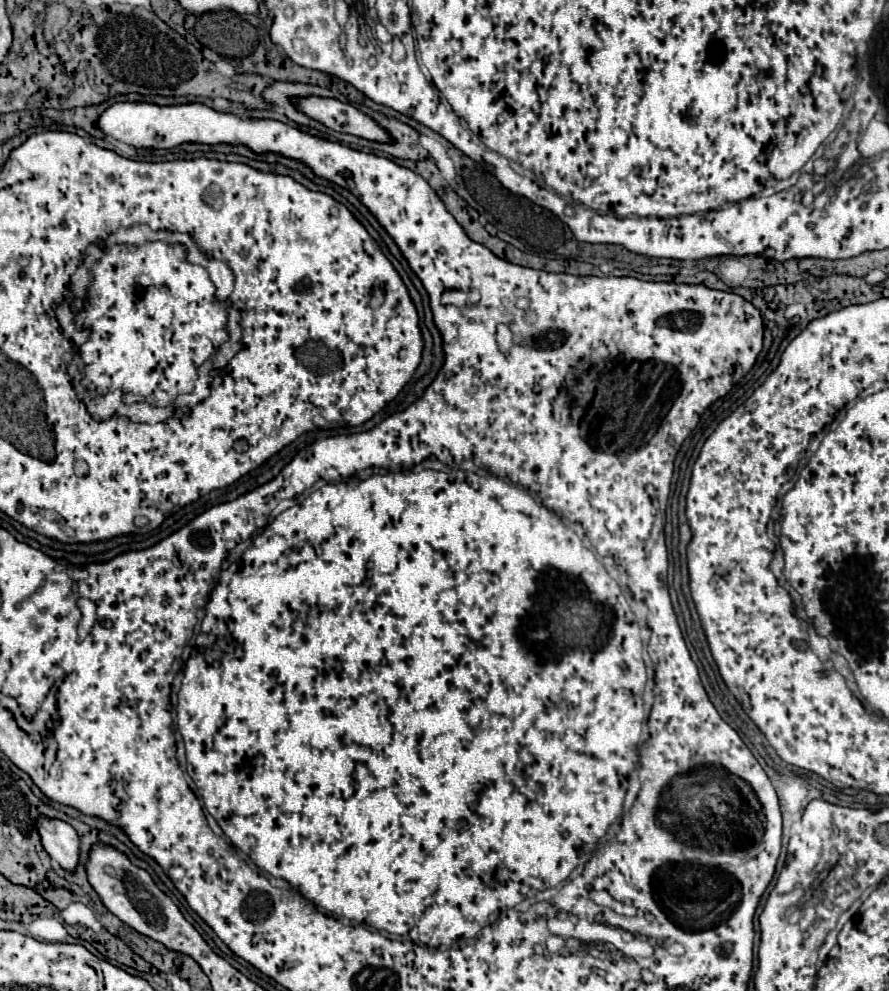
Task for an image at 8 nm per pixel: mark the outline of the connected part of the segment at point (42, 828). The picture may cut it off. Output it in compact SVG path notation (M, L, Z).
M46 816L38 818L36 828L40 832L42 846L50 854L50 858L56 860L64 870L74 872L80 856L80 840L76 830L62 820L52 820Z

